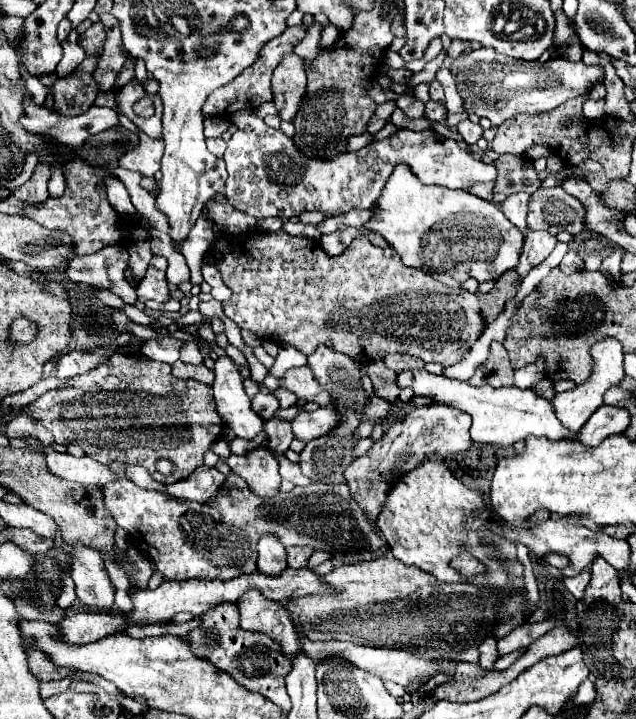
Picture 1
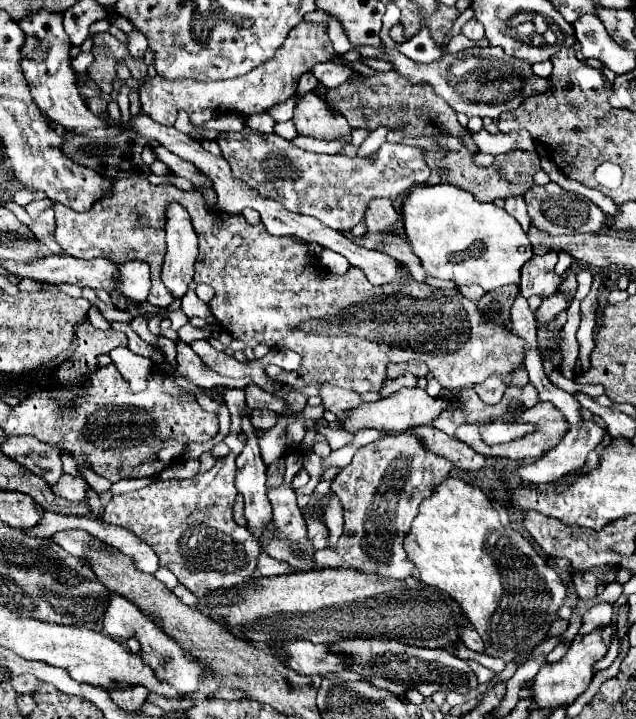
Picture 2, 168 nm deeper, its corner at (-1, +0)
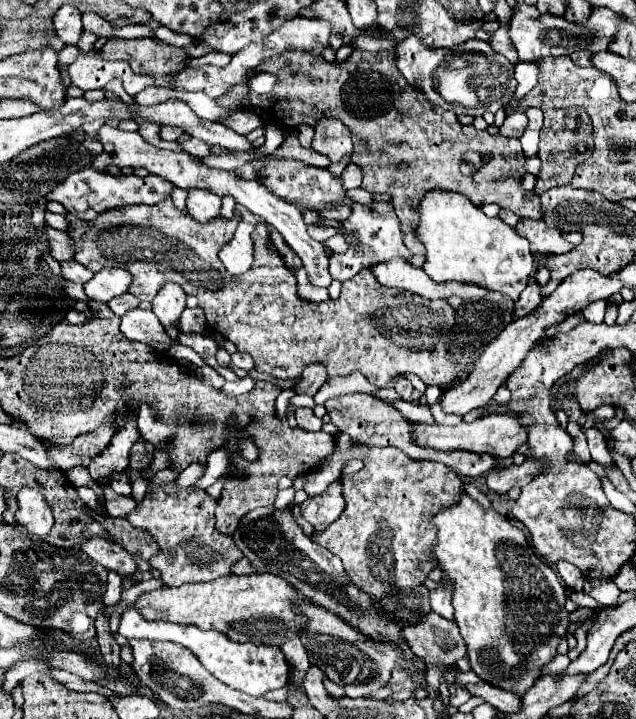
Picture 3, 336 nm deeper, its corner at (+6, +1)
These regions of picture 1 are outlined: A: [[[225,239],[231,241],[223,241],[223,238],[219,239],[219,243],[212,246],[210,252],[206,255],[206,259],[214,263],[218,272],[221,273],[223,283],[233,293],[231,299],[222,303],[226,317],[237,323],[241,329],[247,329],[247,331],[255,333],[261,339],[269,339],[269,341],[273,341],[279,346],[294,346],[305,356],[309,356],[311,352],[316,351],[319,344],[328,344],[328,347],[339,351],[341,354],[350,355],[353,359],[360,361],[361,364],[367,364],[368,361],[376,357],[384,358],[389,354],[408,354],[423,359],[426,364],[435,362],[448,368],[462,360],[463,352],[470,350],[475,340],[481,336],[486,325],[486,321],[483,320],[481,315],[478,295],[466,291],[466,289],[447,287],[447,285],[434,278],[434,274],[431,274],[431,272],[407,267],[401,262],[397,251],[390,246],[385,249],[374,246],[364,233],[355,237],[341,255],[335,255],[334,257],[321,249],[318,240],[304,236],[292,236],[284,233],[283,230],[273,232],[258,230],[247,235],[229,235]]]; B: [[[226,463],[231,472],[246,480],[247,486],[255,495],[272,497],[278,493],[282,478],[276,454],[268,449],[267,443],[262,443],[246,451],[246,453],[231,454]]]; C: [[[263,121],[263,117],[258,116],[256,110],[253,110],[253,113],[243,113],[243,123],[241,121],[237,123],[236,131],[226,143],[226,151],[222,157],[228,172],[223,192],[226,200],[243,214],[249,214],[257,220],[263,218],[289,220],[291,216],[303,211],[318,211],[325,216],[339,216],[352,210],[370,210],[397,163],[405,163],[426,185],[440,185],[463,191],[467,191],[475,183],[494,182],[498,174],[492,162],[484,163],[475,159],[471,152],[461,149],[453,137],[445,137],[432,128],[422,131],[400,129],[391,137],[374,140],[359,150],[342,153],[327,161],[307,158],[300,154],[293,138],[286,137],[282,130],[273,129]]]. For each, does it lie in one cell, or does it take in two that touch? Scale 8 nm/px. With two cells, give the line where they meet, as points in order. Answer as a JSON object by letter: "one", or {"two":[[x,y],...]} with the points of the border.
{"A":"one","B":"one","C":"one"}

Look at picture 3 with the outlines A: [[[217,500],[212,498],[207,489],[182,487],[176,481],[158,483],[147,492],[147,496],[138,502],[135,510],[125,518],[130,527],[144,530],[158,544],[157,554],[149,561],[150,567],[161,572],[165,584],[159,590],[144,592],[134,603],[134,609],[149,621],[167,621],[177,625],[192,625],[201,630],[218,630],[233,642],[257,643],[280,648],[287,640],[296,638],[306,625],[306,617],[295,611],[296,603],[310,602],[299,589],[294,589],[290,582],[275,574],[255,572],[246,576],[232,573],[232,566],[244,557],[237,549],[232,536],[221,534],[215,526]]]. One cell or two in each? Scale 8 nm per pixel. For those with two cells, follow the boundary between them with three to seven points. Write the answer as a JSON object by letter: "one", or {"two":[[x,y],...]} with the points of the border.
{"A":{"two":[[231,573],[221,575],[211,581],[187,582],[178,586],[165,585]]}}

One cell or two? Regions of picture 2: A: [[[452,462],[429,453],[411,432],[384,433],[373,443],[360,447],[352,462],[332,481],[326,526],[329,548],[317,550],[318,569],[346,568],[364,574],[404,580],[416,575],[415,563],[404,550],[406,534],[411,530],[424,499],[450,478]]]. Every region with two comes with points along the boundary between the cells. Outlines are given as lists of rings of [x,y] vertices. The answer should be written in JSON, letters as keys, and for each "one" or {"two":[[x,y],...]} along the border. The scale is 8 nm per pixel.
{"A":{"two":[[331,487],[340,501],[343,513],[342,530],[334,545],[329,548]]}}

